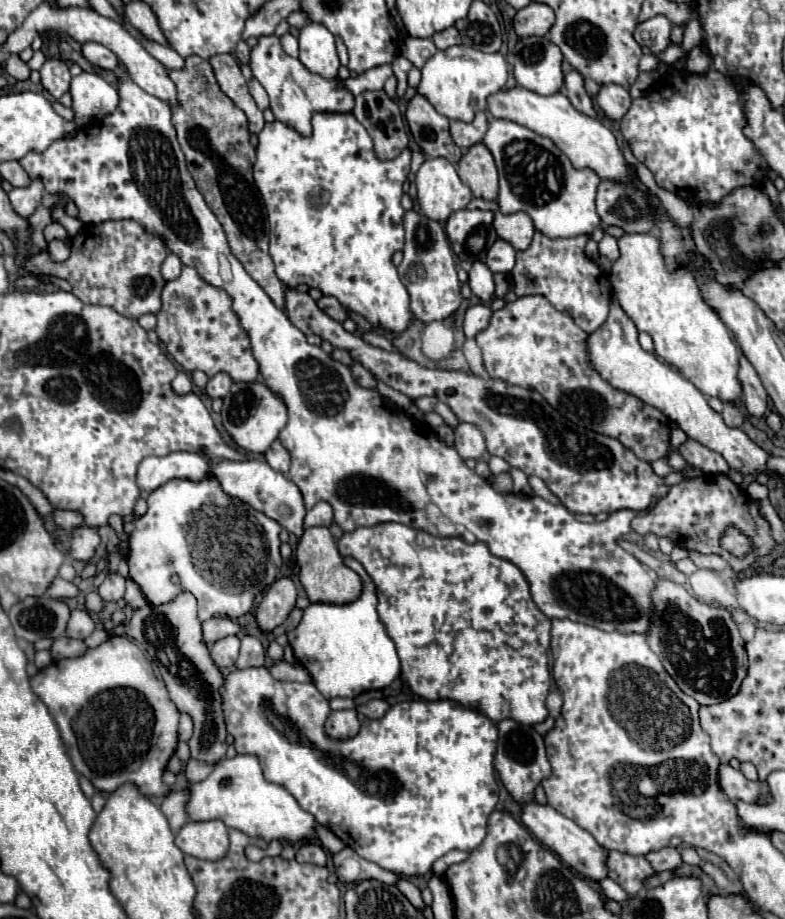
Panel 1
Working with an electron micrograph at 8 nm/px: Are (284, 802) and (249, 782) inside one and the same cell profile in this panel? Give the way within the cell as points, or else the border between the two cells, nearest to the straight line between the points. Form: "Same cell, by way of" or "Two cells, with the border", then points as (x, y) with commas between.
Same cell, by way of (262, 794)

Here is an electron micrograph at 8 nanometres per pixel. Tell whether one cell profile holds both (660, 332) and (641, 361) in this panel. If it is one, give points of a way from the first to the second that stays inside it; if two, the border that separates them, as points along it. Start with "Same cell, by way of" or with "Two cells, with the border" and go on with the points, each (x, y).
Two cells, with the border (654, 353), (662, 361), (674, 366), (687, 380), (690, 380), (709, 398)

